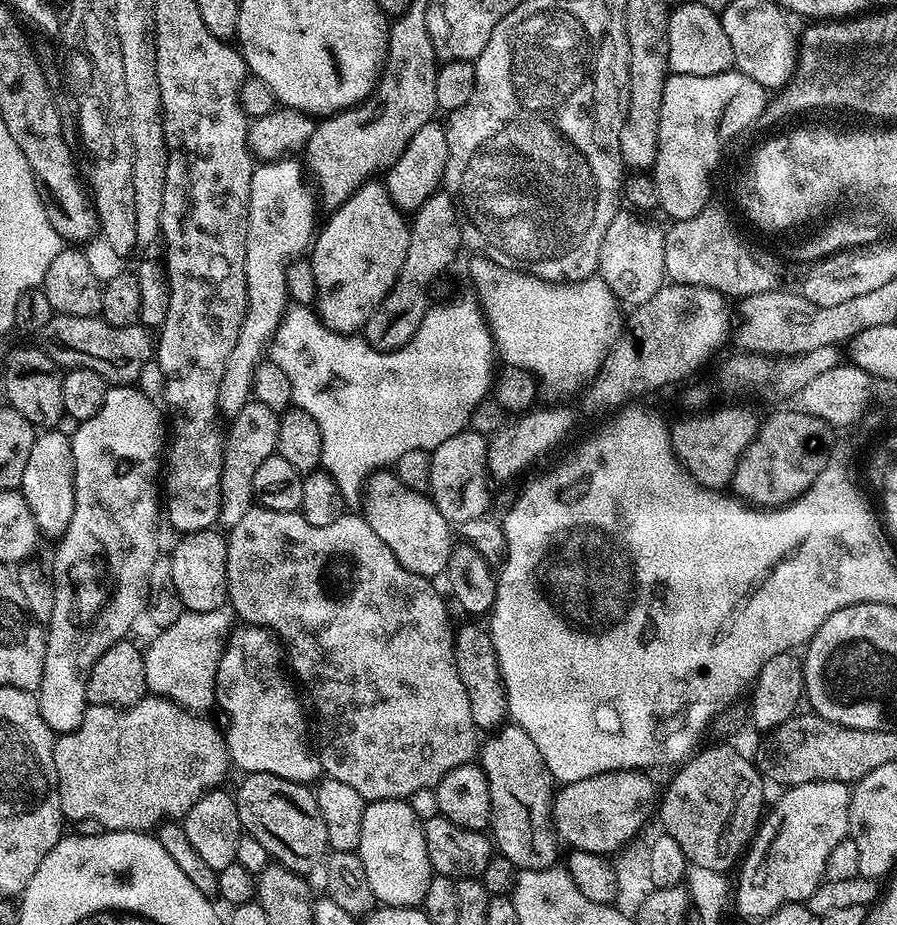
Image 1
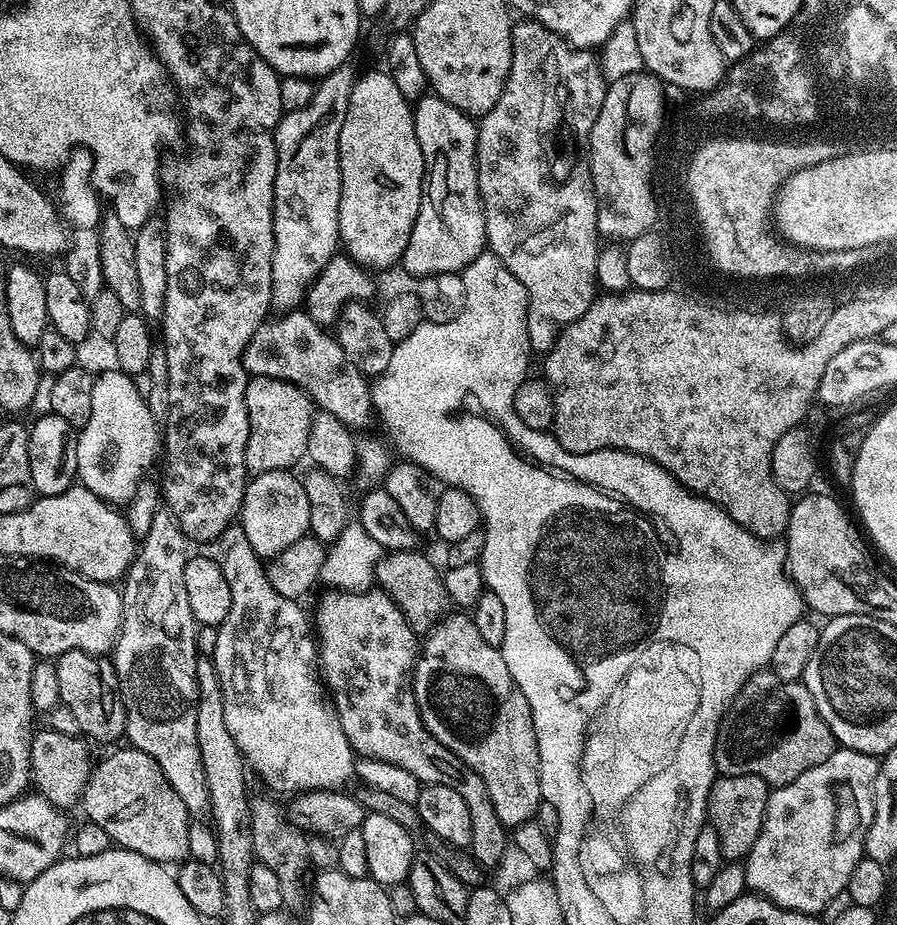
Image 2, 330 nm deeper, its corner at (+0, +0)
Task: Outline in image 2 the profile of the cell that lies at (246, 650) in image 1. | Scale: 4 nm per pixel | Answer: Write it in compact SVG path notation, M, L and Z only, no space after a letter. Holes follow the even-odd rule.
M233 522L224 529L219 539L216 541L217 551L223 548L232 548L228 552L228 576L226 582L230 582L230 614L217 627L217 646L214 648L210 659L218 670L218 682L222 686L222 698L226 706L226 730L234 738L234 742L240 747L240 752L244 755L245 761L252 764L260 771L260 776L272 788L277 788L280 792L287 794L299 794L301 792L310 792L313 790L340 790L345 787L344 783L354 776L354 753L346 734L342 730L342 722L336 713L336 706L332 703L329 693L326 691L326 685L318 671L318 640L314 635L313 625L310 623L310 616L304 613L303 603L300 600L291 600L282 598L274 586L270 586L268 569L265 561L250 546L250 540L246 537L245 530L238 522Z

